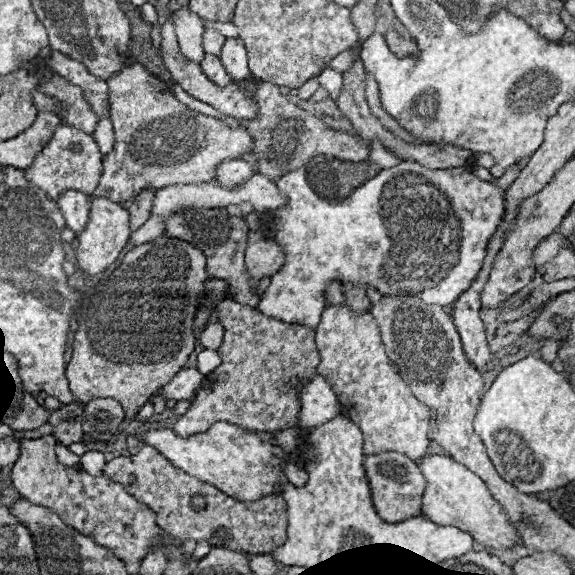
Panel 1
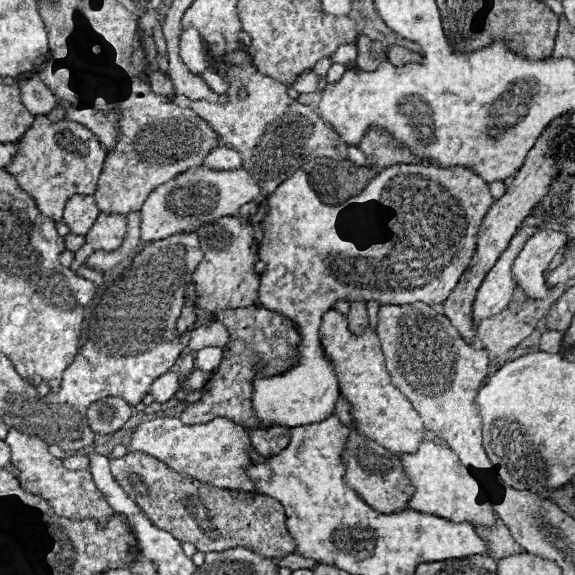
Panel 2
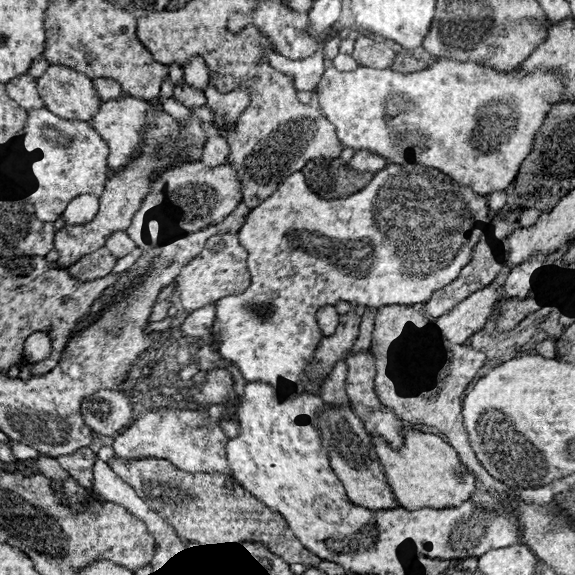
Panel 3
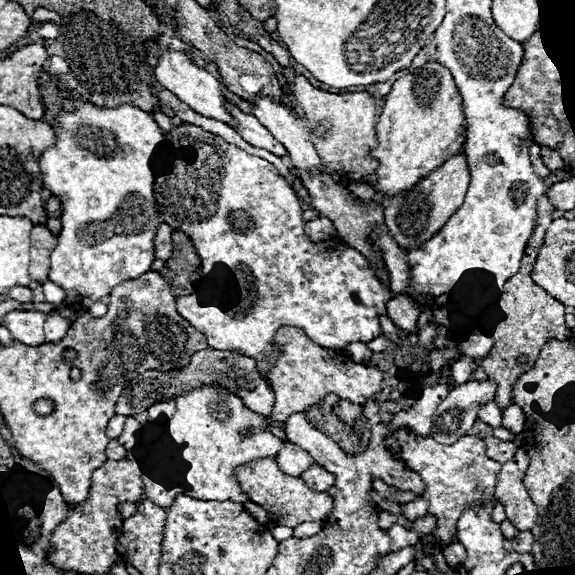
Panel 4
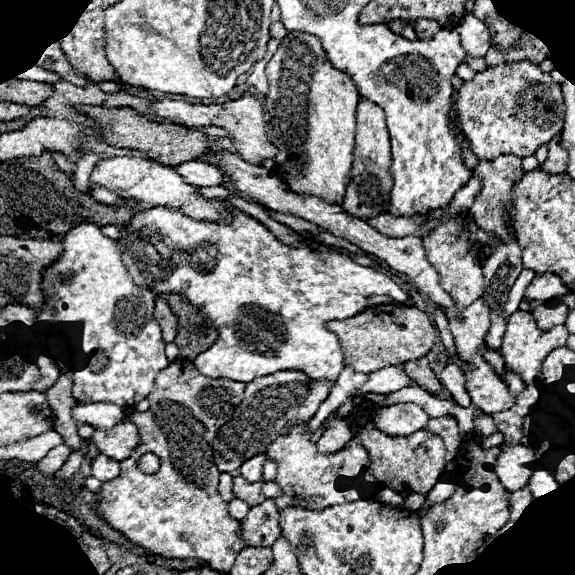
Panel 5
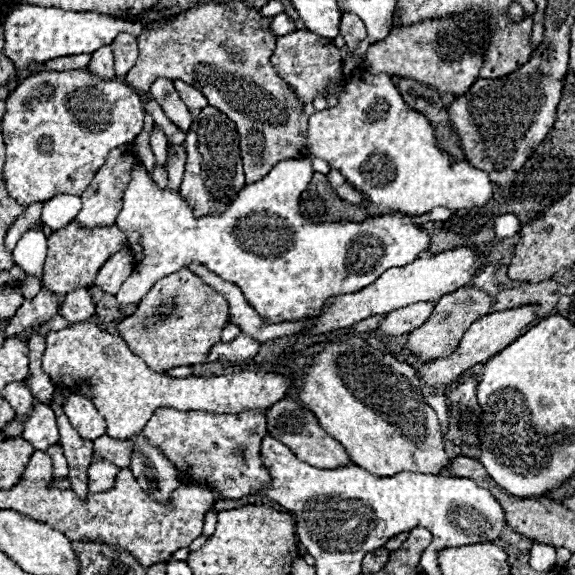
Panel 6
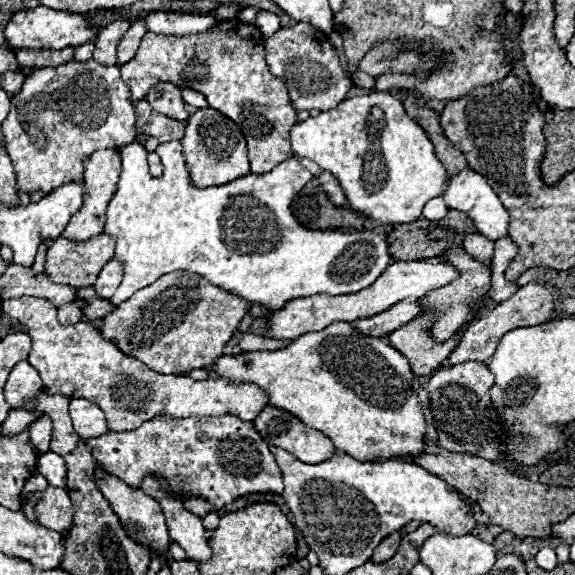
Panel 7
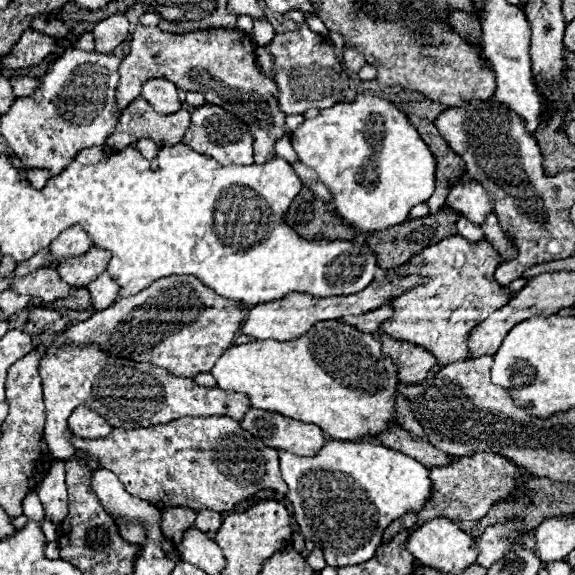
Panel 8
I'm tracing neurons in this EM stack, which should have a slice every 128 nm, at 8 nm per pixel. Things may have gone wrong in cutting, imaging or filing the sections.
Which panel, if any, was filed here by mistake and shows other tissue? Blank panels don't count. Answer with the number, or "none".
none

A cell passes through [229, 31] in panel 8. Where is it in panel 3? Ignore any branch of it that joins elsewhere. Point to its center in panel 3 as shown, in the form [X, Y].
[275, 138]

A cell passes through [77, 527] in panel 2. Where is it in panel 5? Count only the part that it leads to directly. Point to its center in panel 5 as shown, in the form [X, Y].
[557, 230]

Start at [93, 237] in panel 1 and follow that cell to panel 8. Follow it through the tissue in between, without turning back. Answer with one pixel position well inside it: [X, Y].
[104, 291]

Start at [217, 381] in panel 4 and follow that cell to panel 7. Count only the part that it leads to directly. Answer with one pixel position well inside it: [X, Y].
[215, 152]

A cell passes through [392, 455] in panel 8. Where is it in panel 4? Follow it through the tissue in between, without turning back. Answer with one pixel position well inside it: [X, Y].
[478, 250]

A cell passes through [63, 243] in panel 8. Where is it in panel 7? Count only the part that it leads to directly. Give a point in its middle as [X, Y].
[101, 174]

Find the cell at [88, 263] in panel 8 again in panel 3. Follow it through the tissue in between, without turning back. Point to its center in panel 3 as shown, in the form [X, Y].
[90, 222]

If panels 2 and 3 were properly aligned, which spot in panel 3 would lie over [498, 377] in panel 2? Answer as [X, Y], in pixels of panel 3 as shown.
[492, 384]

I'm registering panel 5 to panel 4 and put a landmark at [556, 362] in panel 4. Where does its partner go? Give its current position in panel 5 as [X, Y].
[547, 205]

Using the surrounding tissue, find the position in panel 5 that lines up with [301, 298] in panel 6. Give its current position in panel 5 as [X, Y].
[288, 273]

